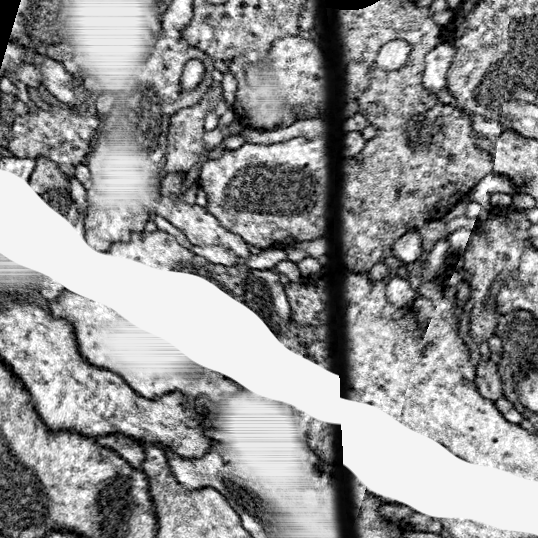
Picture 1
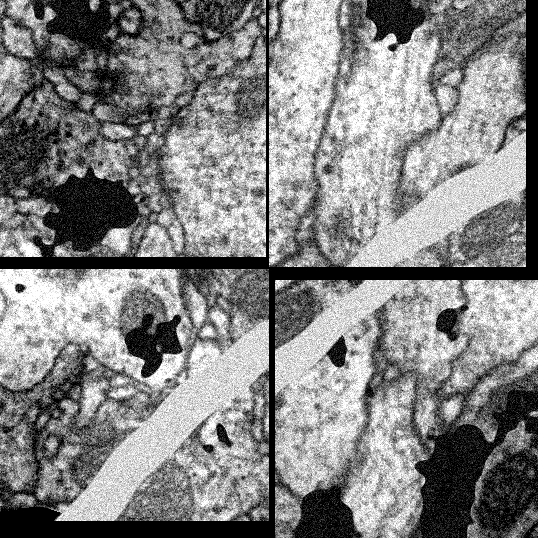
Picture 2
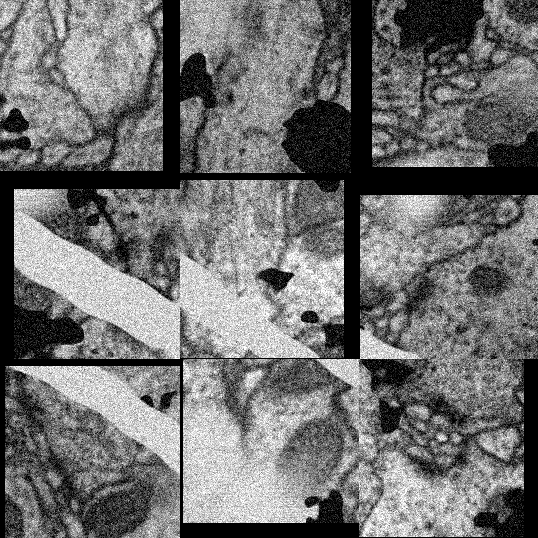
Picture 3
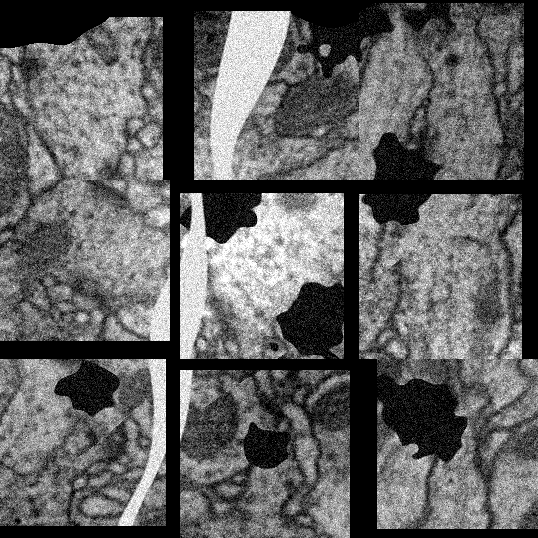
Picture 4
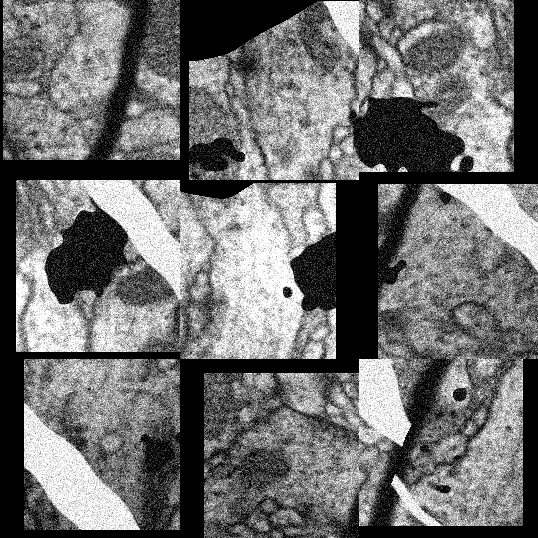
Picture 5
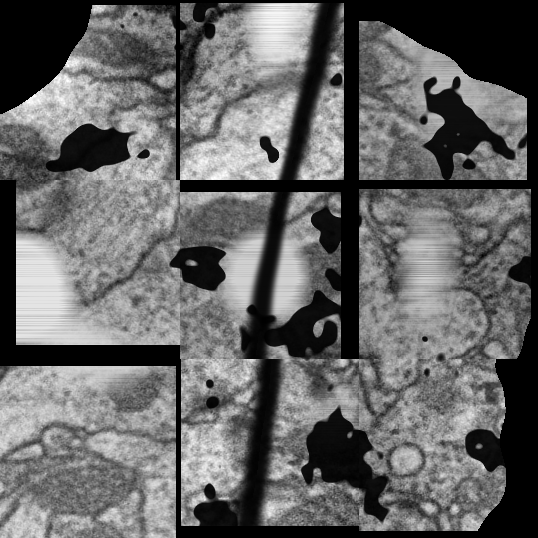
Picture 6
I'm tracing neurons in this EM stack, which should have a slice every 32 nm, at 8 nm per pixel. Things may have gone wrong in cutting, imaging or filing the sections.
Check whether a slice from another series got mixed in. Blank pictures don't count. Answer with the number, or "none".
none

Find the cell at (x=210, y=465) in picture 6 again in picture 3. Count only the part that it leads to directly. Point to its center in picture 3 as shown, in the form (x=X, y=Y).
(x=376, y=266)

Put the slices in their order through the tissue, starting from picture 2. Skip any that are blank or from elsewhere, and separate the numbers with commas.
2, 6, 3, 4, 5, 1

